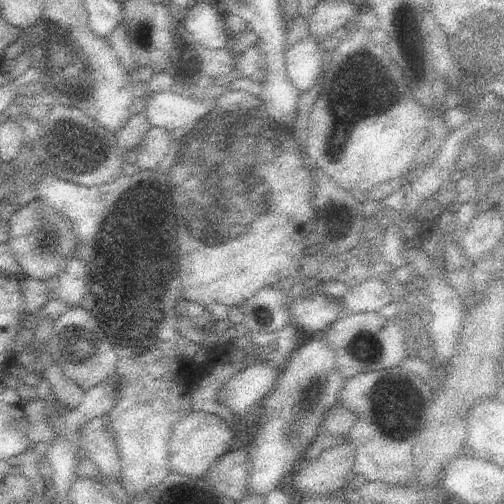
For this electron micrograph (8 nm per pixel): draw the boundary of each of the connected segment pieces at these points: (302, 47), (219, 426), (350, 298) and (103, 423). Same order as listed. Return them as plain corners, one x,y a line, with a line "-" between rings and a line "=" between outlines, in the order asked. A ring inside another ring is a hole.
310,36
288,45
285,54
288,78
301,94
316,84
323,67
324,51
322,44
=
190,411
183,415
176,424
169,440
170,472
183,474
188,478
207,478
210,468
218,464
218,460
226,454
232,446
232,430
221,416
204,411
=
368,279
360,286
350,286
342,296
342,302
350,312
380,312
393,302
393,296
385,281
=
108,415
93,418
84,426
80,432
80,446
97,467
101,483
109,479
122,486
121,458

